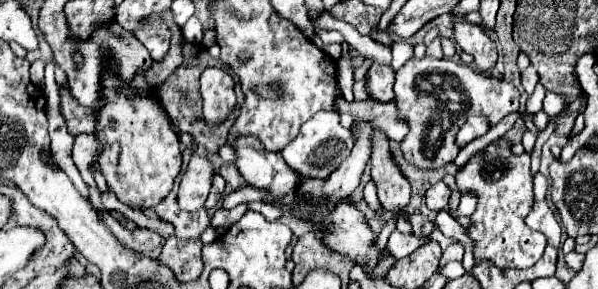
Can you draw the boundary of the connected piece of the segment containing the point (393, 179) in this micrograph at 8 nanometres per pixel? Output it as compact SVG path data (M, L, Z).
M374 129L370 141L372 141L372 157L370 157L372 181L376 183L378 199L386 209L392 209L396 215L400 215L396 229L402 233L412 233L410 221L402 217L402 209L410 201L410 183L392 155L390 139L386 137L384 131Z

